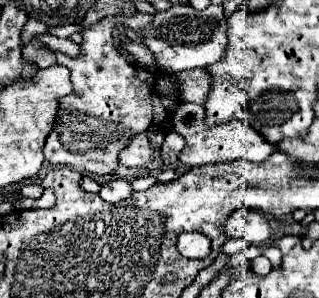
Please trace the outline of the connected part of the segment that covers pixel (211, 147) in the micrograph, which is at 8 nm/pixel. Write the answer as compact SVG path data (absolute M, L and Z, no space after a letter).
M181 103L175 111L175 131L185 139L179 163L187 167L205 165L205 163L225 163L241 157L259 163L265 161L275 151L275 145L269 145L255 129L251 129L251 125L245 125L243 121L229 121L225 125L215 125L215 129L207 129L203 117L205 111L197 103Z

